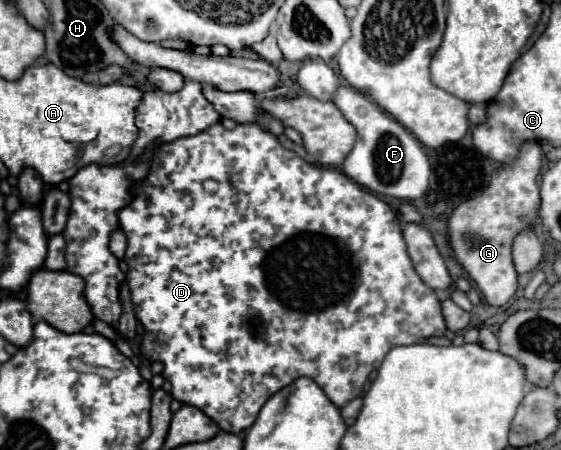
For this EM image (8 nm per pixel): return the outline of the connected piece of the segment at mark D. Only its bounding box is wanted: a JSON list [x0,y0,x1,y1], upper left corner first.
[119,123,447,433]

